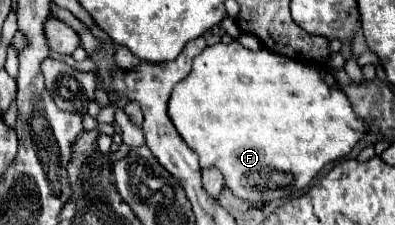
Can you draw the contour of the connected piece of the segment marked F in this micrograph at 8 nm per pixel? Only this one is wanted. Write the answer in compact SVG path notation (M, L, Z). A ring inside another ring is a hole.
M238 41L230 43L230 45L224 45L224 43L214 43L210 47L206 47L196 59L194 59L194 67L192 67L192 73L186 77L186 81L178 83L172 91L172 97L170 97L170 103L168 103L168 115L176 127L176 131L180 133L180 137L188 143L190 149L194 149L198 155L200 155L200 167L218 167L224 175L224 181L226 185L232 189L232 193L252 205L260 205L260 203L270 203L270 201L276 201L276 199L284 199L284 197L290 197L294 191L300 191L300 189L306 189L310 185L310 181L316 177L316 173L330 161L336 161L338 157L344 157L348 155L354 145L364 137L364 133L368 131L368 125L366 125L366 119L362 121L354 109L352 109L352 103L348 99L348 95L338 89L338 87L330 87L322 73L318 73L316 69L310 69L290 57L282 57L278 53L272 53L268 49L258 49L258 51L250 51L246 47L242 47Z

